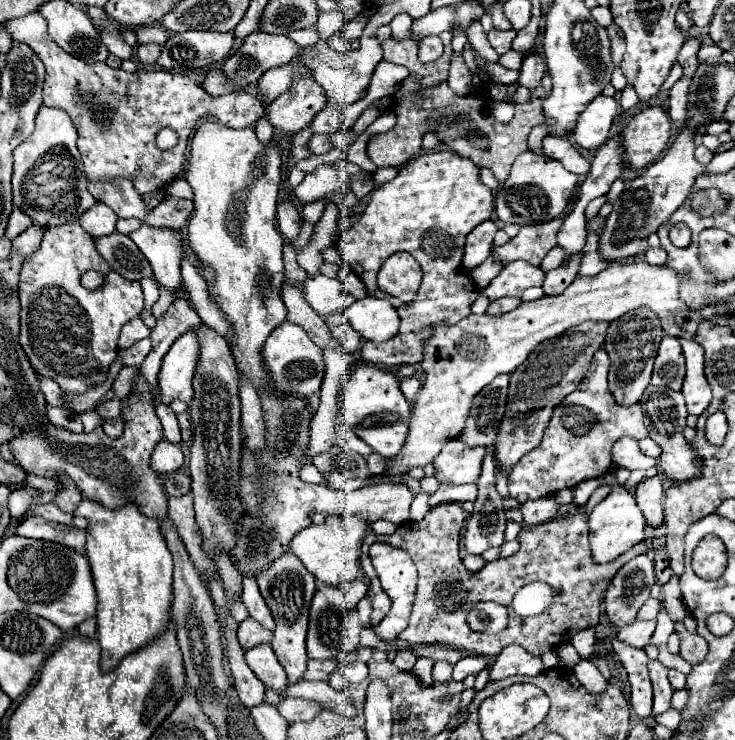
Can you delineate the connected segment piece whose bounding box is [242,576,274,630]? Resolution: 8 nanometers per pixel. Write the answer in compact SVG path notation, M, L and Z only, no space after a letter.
M244 576L244 592L242 592L242 602L244 606L248 608L250 616L260 622L264 628L268 630L274 630L274 620L272 620L272 614L264 602L264 598L260 596L260 590L258 590L258 584L256 580L252 580L252 576Z

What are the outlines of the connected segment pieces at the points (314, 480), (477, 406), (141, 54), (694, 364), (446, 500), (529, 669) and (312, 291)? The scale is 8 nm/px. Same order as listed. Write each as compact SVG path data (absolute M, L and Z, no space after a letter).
M306 464L302 470L300 470L300 478L304 482L310 482L310 484L326 484L324 482L324 476L312 466L312 464Z
M500 374L492 380L492 384L488 384L484 390L480 390L474 396L472 402L474 408L470 410L460 440L464 440L470 446L492 444L492 440L496 438L496 430L500 426L500 418L506 412L508 382L510 382L510 374Z
M142 44L136 48L136 54L142 64L156 64L156 60L160 56L160 46L158 44Z
M694 340L680 342L686 356L686 378L682 384L682 394L686 398L688 412L702 414L712 400L712 390L704 376L704 348Z
M476 484L468 486L440 486L429 498L430 508L439 504L452 504L452 502L468 502L476 498Z
M510 644L498 656L498 660L490 666L490 680L502 680L506 676L536 676L544 670L540 656L532 656L524 652L518 644Z
M324 274L308 276L302 284L302 290L308 304L322 316L344 310L348 304L354 302L354 298L342 290L338 278L328 278Z

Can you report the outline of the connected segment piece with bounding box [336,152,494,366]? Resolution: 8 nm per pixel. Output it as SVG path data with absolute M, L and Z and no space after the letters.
M424 152L408 160L404 166L400 166L400 172L394 180L382 184L378 190L372 192L370 204L366 206L364 214L360 220L352 226L351 230L342 233L336 242L336 250L340 258L344 260L344 266L352 272L356 272L362 282L368 288L368 296L376 298L386 298L386 294L378 288L376 284L376 274L384 260L396 252L408 252L414 254L418 264L422 266L424 278L422 278L417 298L418 301L408 304L416 308L416 314L402 314L402 308L398 308L400 314L400 332L388 340L388 342L364 342L362 344L362 358L372 364L386 364L386 366L400 366L400 364L418 364L422 360L422 348L426 336L432 332L432 324L436 322L446 322L446 324L456 324L462 318L470 314L470 304L478 296L478 288L474 280L462 272L462 252L464 252L464 240L472 228L476 228L480 222L490 220L494 212L494 194L490 188L486 188L480 182L480 168L472 164L468 158L456 154L456 152Z

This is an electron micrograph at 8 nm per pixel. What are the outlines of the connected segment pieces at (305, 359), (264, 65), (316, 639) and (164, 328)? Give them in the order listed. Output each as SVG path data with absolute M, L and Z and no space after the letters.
M286 320L278 328L274 328L264 344L262 356L272 376L272 384L278 392L300 394L300 396L310 396L314 392L320 392L320 384L324 378L323 351L321 348L314 348L314 342L298 324Z
M252 32L244 38L240 50L220 66L220 70L232 86L248 88L248 84L256 84L268 68L288 64L298 52L300 46L288 36Z
M354 580L348 586L318 586L316 596L310 606L310 624L308 624L308 658L328 660L336 658L340 652L352 652L360 646L360 620L356 616L356 604L366 594L368 586L362 580Z
M174 300L168 310L162 314L162 318L156 320L156 326L150 334L152 340L152 350L148 358L142 362L142 372L146 380L152 386L154 396L158 398L158 372L164 354L170 350L174 340L178 340L184 332L196 328L200 324L200 318L196 316L196 310L188 304L188 300Z

